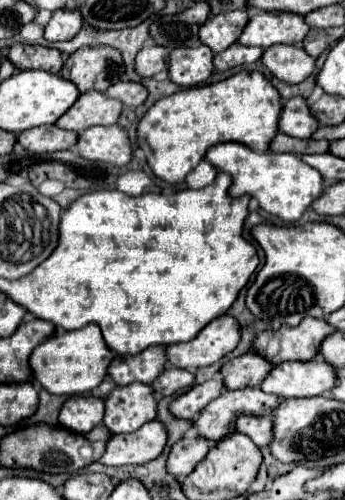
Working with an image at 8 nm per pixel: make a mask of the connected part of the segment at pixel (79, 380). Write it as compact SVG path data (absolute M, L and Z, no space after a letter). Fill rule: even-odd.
M86 325L78 331L64 331L50 337L34 349L30 355L30 369L34 369L34 381L52 395L82 395L96 389L112 361L114 353L104 345L98 325Z

